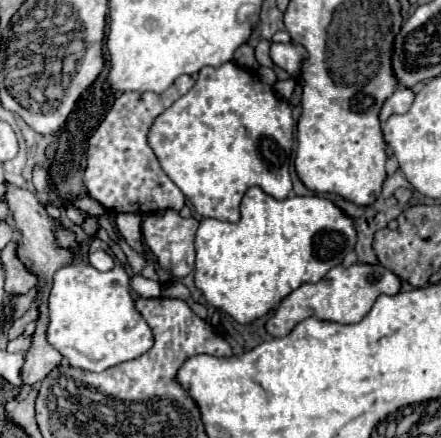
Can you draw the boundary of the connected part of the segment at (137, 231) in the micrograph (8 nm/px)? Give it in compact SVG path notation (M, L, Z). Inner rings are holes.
M119 213L115 217L116 228L120 236L139 253L143 253L141 221L143 217L139 213Z

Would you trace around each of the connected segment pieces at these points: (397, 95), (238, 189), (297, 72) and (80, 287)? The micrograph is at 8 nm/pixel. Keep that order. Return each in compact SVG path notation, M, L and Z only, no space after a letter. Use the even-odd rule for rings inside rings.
M397 87L395 93L381 107L381 113L379 113L381 123L385 123L389 119L389 115L393 115L393 113L407 113L411 103L413 103L413 99L415 99L415 95L413 95L411 89Z
M225 63L221 67L203 67L193 89L165 109L149 129L149 145L157 155L167 177L183 191L201 217L219 221L239 221L239 203L249 187L261 187L275 199L291 193L289 157L293 149L293 117L289 103L275 93L271 85L259 81L251 71Z
M273 43L271 45L271 59L277 67L285 69L293 77L301 77L301 63L307 59L307 51L299 43Z
M87 263L65 265L53 275L47 341L71 367L87 371L105 371L113 365L135 359L153 347L153 331L137 311L133 293L138 297L157 298L161 292L159 282L143 275L129 275L121 265L115 265L105 273Z

